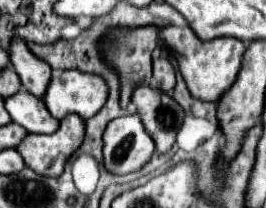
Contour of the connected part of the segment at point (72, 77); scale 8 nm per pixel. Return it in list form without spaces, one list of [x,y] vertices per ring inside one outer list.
[[[59,71],[53,75],[43,97],[55,119],[77,113],[83,119],[93,117],[107,101],[109,87],[101,75],[83,71]]]

